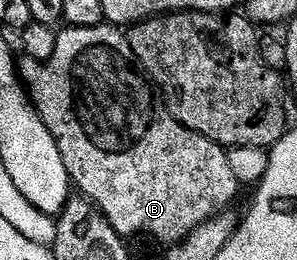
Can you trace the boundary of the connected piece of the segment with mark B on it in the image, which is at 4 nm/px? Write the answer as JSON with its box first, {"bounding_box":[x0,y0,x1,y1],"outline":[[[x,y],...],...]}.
{"bounding_box":[17,24,240,244],"outline":[[[103,24],[96,28],[76,28],[75,26],[62,28],[57,31],[57,36],[56,52],[52,52],[50,59],[47,62],[41,62],[35,58],[23,57],[17,63],[18,77],[22,79],[22,85],[25,86],[26,93],[29,94],[30,102],[36,108],[40,120],[44,120],[48,132],[52,132],[52,140],[56,140],[56,148],[60,148],[60,156],[64,160],[64,168],[68,172],[73,189],[81,197],[87,198],[96,209],[101,210],[110,227],[126,240],[133,239],[135,236],[149,236],[155,243],[173,244],[184,241],[201,222],[229,211],[230,205],[238,198],[240,183],[232,173],[232,164],[228,164],[227,151],[212,140],[200,136],[200,132],[192,132],[172,117],[160,101],[155,87],[135,69],[136,59],[130,47],[129,37],[121,29],[110,24]]]}

